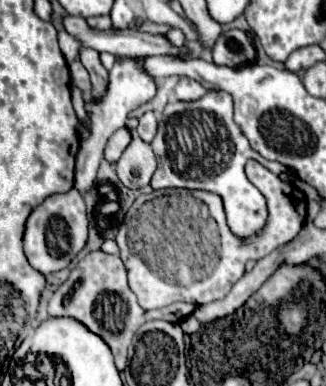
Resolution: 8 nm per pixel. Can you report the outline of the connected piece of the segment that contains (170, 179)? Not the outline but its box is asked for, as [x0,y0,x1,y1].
[150,91,290,237]

